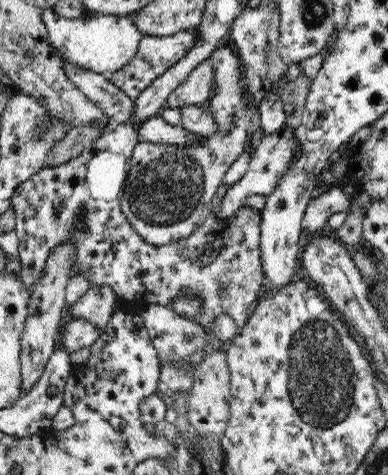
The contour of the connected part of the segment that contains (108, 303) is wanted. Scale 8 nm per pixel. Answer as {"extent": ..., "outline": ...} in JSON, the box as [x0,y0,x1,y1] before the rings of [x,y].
{"extent":[64,287,116,333],"outline":[[[90,287],[89,291],[65,313],[64,322],[68,319],[83,317],[89,320],[98,333],[103,333],[109,325],[116,307],[115,294],[108,287]]]}

